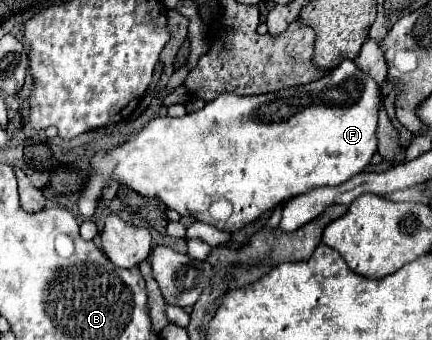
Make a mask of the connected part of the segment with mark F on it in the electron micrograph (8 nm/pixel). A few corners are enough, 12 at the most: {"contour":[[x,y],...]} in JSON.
{"contour":[[351,59],[221,93],[95,153],[117,179],[237,231],[341,185],[377,151],[379,87]]}

